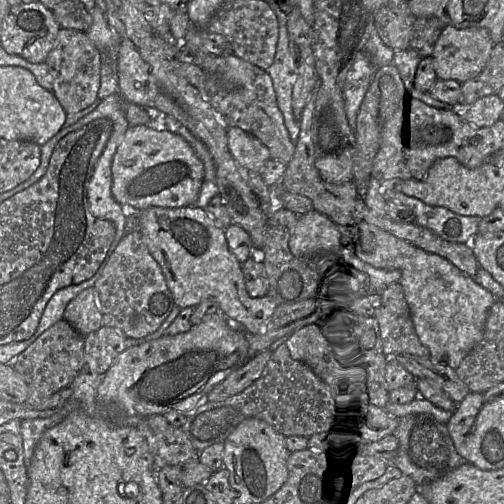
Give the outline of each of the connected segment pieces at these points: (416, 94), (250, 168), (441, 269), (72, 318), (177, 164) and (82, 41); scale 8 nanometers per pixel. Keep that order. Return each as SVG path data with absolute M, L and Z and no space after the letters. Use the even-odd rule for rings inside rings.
M435 43L433 45L426 45L419 51L415 49L394 51L393 65L399 71L405 89L405 97L419 99L425 104L439 109L451 108L447 107L447 104L435 99L430 92L421 92L414 84L416 70L420 60L424 57L432 56L434 45Z
M236 127L227 128L226 135L231 156L269 220L271 217L270 187L261 177L263 166L271 159L268 148L254 136Z
M367 222L351 226L350 233L356 257L364 264L401 271L399 284L418 339L428 348L433 362L457 369L483 337L489 310L496 301L493 294L446 259L397 239Z
M94 288L85 289L66 306L65 319L81 336L97 331L103 326Z
M146 125L130 126L119 144L111 164L113 198L128 211L152 207L182 208L194 206L204 181L204 165L191 145L169 131L157 131Z
M60 28L45 63L52 77L52 93L66 114L79 112L98 99L102 56L85 32Z

